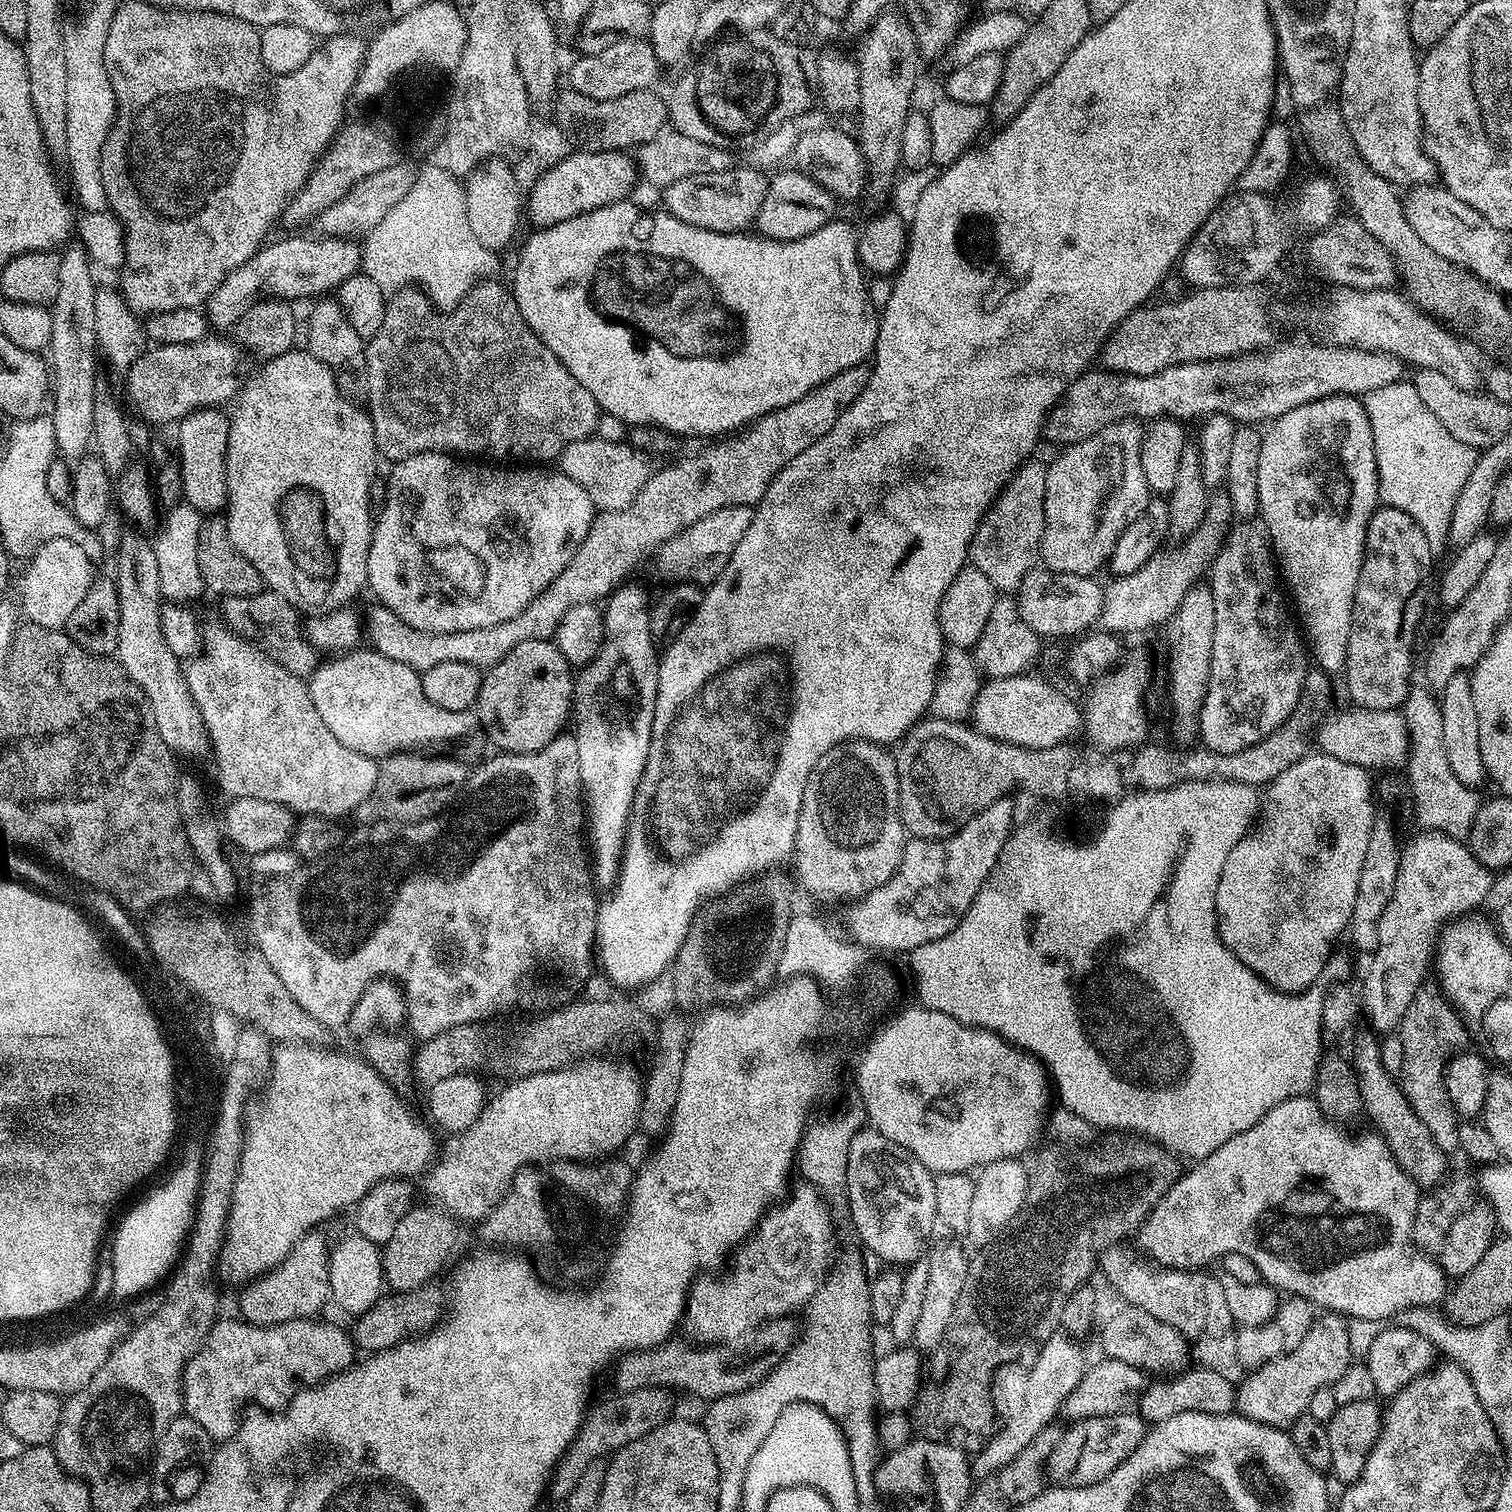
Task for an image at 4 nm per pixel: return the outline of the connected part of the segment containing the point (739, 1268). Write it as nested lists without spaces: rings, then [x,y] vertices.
[[[800,1182],[800,1185],[795,1188],[796,1185],[787,1198],[765,1212],[760,1223],[752,1231],[752,1235],[735,1249],[731,1257],[732,1272],[726,1273],[725,1276],[704,1274],[692,1281],[682,1319],[682,1332],[684,1328],[683,1335],[689,1341],[700,1346],[724,1346],[729,1342],[739,1341],[770,1320],[788,1318],[796,1314],[792,1312],[798,1310],[800,1312],[813,1294],[820,1289],[834,1260],[832,1216],[828,1213],[830,1204],[817,1188],[813,1188],[807,1182]]]

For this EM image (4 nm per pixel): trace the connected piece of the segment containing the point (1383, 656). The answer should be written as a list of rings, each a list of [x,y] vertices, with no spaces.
[[[1377,507],[1366,526],[1362,570],[1354,594],[1350,642],[1342,679],[1353,705],[1366,710],[1399,709],[1404,703],[1412,677],[1412,647],[1428,600],[1434,553],[1422,526],[1406,510]]]

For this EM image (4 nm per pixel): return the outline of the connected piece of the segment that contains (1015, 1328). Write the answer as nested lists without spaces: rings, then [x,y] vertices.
[[[1136,1134],[1125,1135],[1117,1144],[1112,1144],[1109,1148],[1092,1148],[1093,1146],[1069,1146],[1066,1144],[1049,1143],[1049,1148],[1044,1148],[1036,1156],[1036,1161],[1030,1164],[1028,1173],[1028,1189],[1026,1198],[1018,1210],[1016,1217],[1011,1220],[1004,1230],[993,1236],[987,1244],[979,1249],[980,1252],[975,1257],[969,1259],[966,1278],[962,1285],[962,1290],[955,1303],[954,1314],[951,1315],[949,1328],[945,1332],[942,1345],[944,1352],[944,1373],[940,1376],[940,1381],[933,1386],[932,1392],[928,1386],[921,1387],[918,1397],[918,1406],[911,1409],[913,1429],[918,1430],[919,1435],[925,1440],[941,1440],[943,1444],[952,1444],[955,1448],[961,1448],[963,1452],[975,1454],[980,1452],[992,1441],[992,1436],[998,1427],[998,1413],[992,1398],[992,1379],[996,1376],[996,1371],[1000,1368],[1007,1368],[1019,1362],[1027,1366],[1033,1364],[1036,1356],[1042,1350],[1042,1346],[1049,1338],[1057,1335],[1060,1328],[1060,1315],[1062,1306],[1066,1306],[1066,1298],[1074,1294],[1074,1290],[1085,1287],[1089,1283],[1088,1275],[1095,1273],[1098,1268],[1098,1261],[1102,1253],[1114,1244],[1127,1241],[1128,1235],[1135,1233],[1144,1219],[1152,1212],[1152,1207],[1174,1186],[1174,1182],[1182,1175],[1181,1161],[1167,1148],[1156,1143],[1155,1140],[1141,1138]]]

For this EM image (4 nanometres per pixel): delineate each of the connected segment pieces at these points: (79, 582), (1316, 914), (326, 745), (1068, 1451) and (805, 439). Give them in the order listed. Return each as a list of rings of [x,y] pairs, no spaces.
[[[66,538],[50,539],[43,541],[29,559],[29,566],[22,578],[21,611],[25,612],[25,619],[29,623],[46,626],[47,628],[61,629],[70,618],[70,613],[82,602],[82,598],[89,592],[89,584],[94,579],[94,571],[90,564],[90,554],[76,542]]]
[[[1307,754],[1300,761],[1294,762],[1289,769],[1282,771],[1263,789],[1262,803],[1258,819],[1230,850],[1222,874],[1218,878],[1216,895],[1216,929],[1222,942],[1254,974],[1258,974],[1272,988],[1280,992],[1305,992],[1307,988],[1320,980],[1322,970],[1328,961],[1328,955],[1334,951],[1336,939],[1345,935],[1351,922],[1351,910],[1354,908],[1355,894],[1358,892],[1359,874],[1362,873],[1362,862],[1365,861],[1367,842],[1370,837],[1371,822],[1374,815],[1372,808],[1372,780],[1369,769],[1359,768],[1350,762],[1342,762],[1333,756]]]
[[[217,622],[213,628],[205,627],[202,632],[202,654],[191,657],[183,669],[184,676],[188,680],[190,694],[201,712],[202,722],[208,732],[208,741],[211,744],[210,756],[216,759],[216,780],[220,783],[222,791],[228,798],[262,798],[262,802],[278,802],[286,806],[293,814],[306,816],[327,816],[329,818],[344,818],[344,815],[355,813],[356,808],[374,790],[374,786],[380,777],[379,763],[373,757],[366,754],[358,754],[358,750],[350,750],[350,746],[342,746],[334,734],[330,734],[326,722],[322,722],[318,710],[314,710],[314,702],[310,698],[310,690],[307,683],[301,677],[295,676],[286,666],[282,666],[277,660],[270,659],[267,654],[255,643],[249,642],[238,633],[223,623]]]
[[[1125,1410],[1113,1416],[1099,1416],[1075,1421],[1068,1429],[1063,1429],[1058,1446],[1054,1446],[1054,1454],[1050,1454],[1046,1476],[1053,1485],[1061,1488],[1081,1488],[1094,1482],[1102,1482],[1112,1471],[1144,1440],[1146,1421],[1132,1410]]]
[[[867,363],[850,366],[850,370],[842,370],[842,374],[834,374],[834,378],[826,378],[818,386],[814,386],[814,390],[810,390],[810,394],[798,398],[798,402],[790,402],[790,406],[782,406],[770,414],[753,420],[739,434],[717,439],[715,442],[709,443],[712,444],[709,448],[704,448],[701,452],[694,453],[693,456],[681,455],[668,462],[673,462],[673,464],[668,464],[665,468],[657,467],[653,471],[652,477],[646,482],[646,486],[642,486],[642,490],[638,490],[638,494],[634,498],[634,502],[630,502],[630,506],[626,506],[622,510],[593,515],[590,530],[586,534],[582,546],[578,546],[578,554],[574,554],[574,558],[570,558],[570,566],[566,566],[566,570],[562,570],[562,574],[558,574],[558,578],[554,578],[554,582],[550,582],[550,586],[546,586],[546,590],[542,590],[542,594],[538,594],[538,598],[534,598],[530,602],[530,606],[526,606],[526,610],[521,610],[514,618],[509,618],[506,622],[498,622],[495,626],[478,626],[478,630],[427,632],[402,622],[402,618],[398,618],[398,614],[394,614],[394,610],[390,610],[384,604],[372,602],[372,605],[366,610],[363,609],[362,612],[367,643],[378,654],[390,658],[393,662],[402,662],[402,666],[410,666],[410,670],[421,673],[431,670],[434,666],[439,666],[442,662],[466,662],[466,666],[487,670],[498,666],[498,662],[502,662],[502,658],[506,658],[506,654],[510,654],[510,650],[514,650],[514,646],[522,646],[522,642],[552,640],[558,630],[558,622],[562,622],[566,610],[570,610],[573,606],[599,605],[601,602],[607,601],[608,597],[631,577],[628,575],[648,555],[649,559],[653,554],[659,552],[667,540],[682,534],[682,530],[694,526],[694,522],[706,518],[706,514],[714,514],[714,510],[722,510],[730,506],[759,504],[766,494],[770,482],[774,482],[776,475],[790,461],[798,458],[798,454],[802,454],[802,450],[808,449],[813,442],[818,442],[818,438],[822,438],[822,434],[826,434],[826,430],[830,430],[830,426],[834,426],[834,422],[838,422],[838,418],[842,418],[842,414],[852,405],[854,398],[858,398],[858,394],[862,394],[871,373],[871,367]]]

